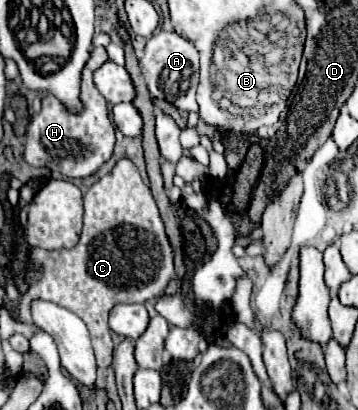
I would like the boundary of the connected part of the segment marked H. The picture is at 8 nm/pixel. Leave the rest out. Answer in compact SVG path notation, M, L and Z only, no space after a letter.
M103 46L93 48L91 58L83 70L83 102L87 110L83 114L67 114L59 102L55 102L53 94L43 96L41 112L31 118L27 126L27 142L25 142L25 162L31 166L45 166L53 172L61 172L67 178L85 178L97 172L113 154L115 146L115 126L111 124L107 100L93 84L93 72L101 68L109 60L107 50Z

